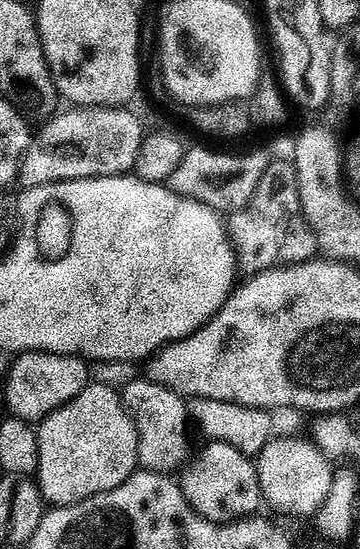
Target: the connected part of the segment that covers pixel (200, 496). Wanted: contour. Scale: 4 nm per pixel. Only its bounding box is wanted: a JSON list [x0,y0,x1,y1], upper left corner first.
[182,441,265,523]

